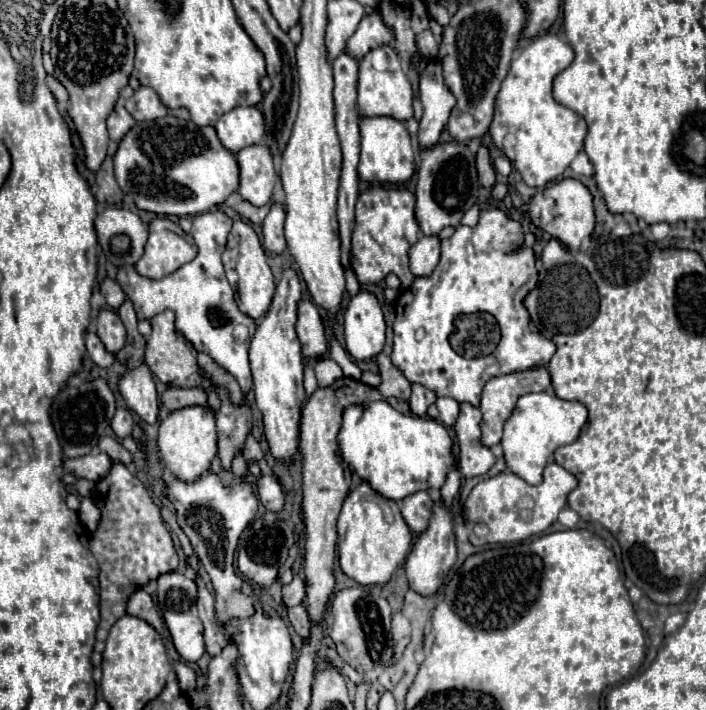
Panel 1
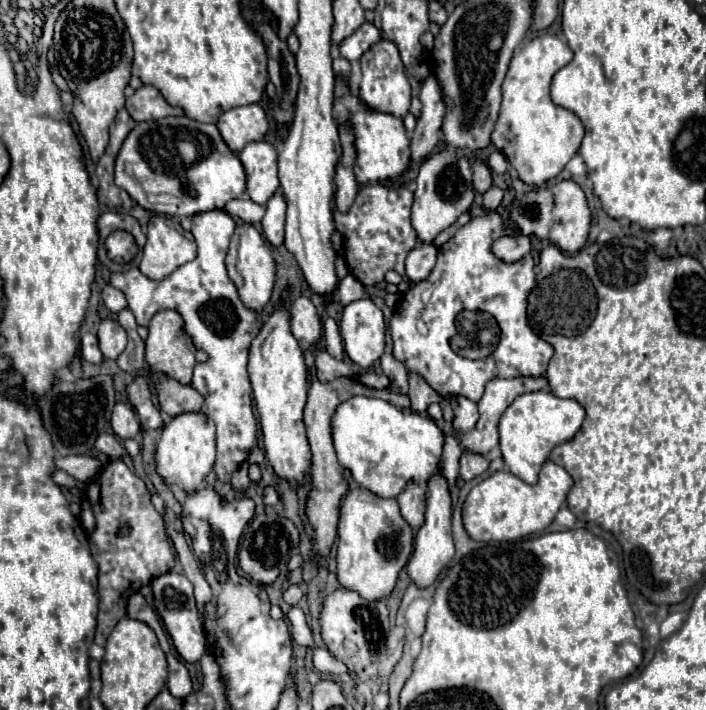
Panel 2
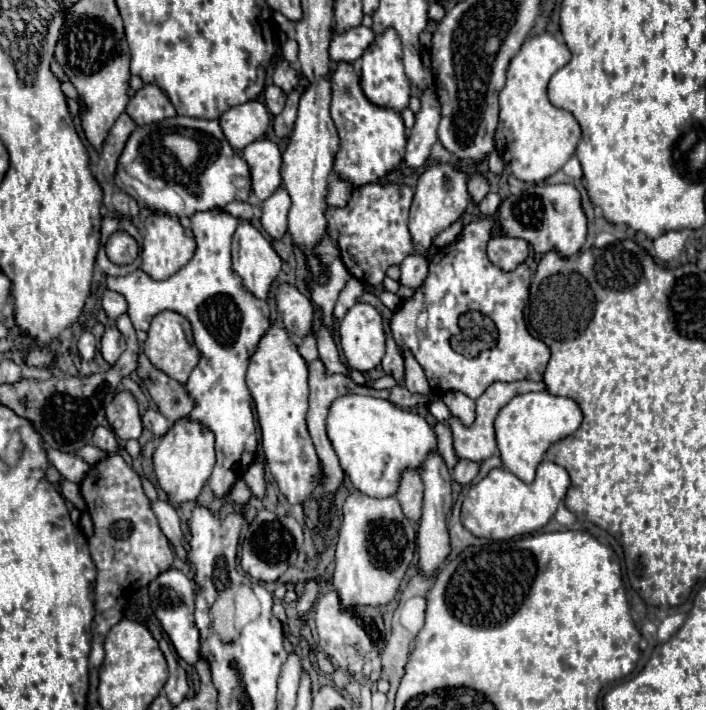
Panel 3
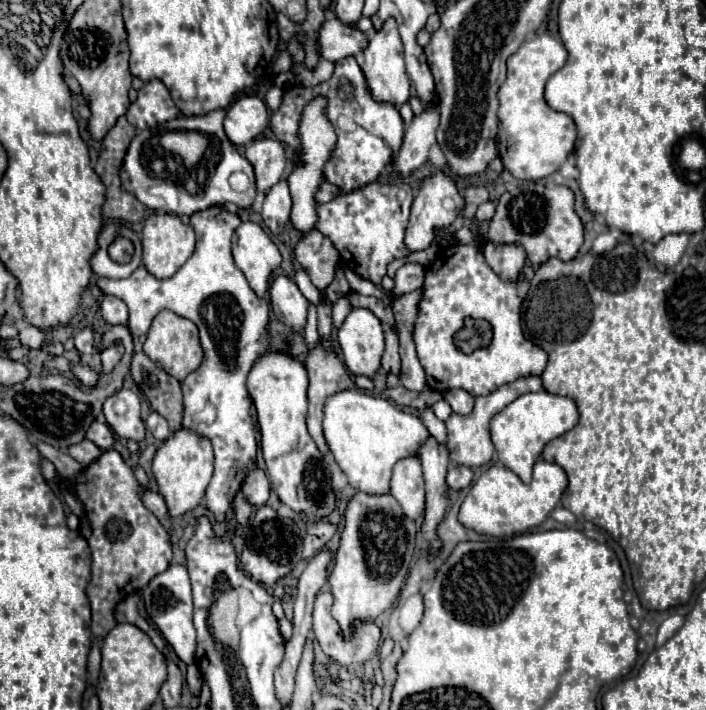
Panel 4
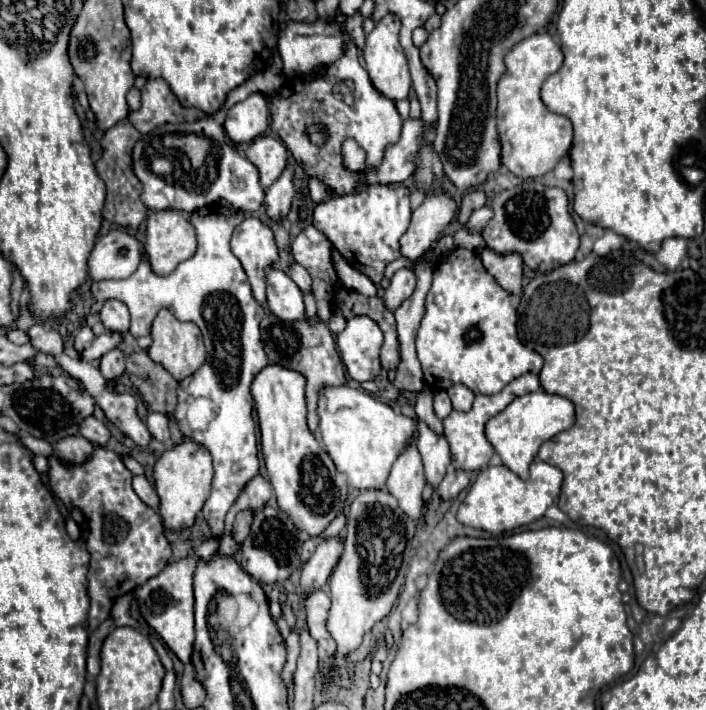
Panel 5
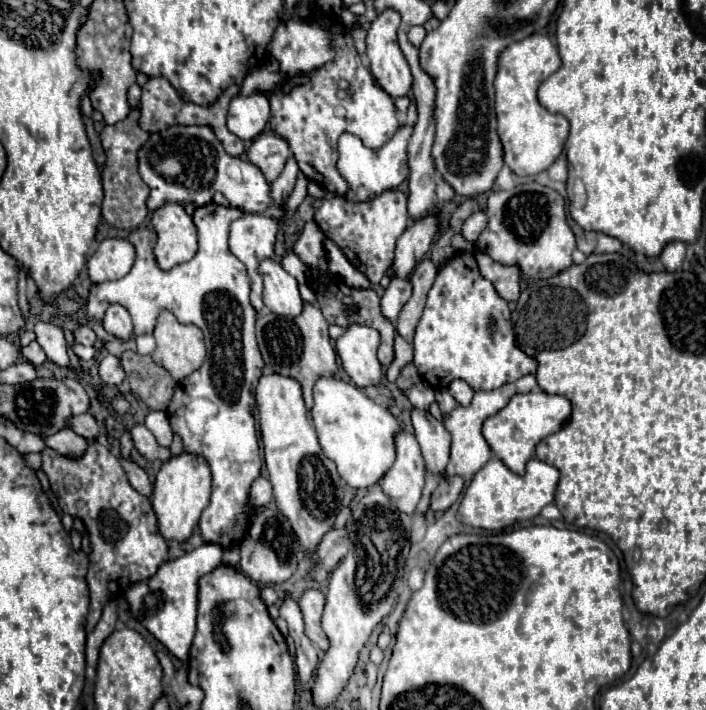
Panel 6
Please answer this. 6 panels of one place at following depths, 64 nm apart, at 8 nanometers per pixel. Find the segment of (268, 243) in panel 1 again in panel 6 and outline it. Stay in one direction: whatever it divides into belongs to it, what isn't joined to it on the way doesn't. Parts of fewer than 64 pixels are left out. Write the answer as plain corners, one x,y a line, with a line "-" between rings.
294,156
288,158
282,174
272,182
272,198
274,202
286,202
294,184
296,184
296,176
298,176
300,168
298,168
298,162

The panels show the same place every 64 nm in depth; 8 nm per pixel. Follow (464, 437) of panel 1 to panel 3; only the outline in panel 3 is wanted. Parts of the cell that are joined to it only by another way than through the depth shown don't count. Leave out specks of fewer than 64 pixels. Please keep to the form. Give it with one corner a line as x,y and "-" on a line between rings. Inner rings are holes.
446,392
442,396
444,404
450,408
452,416
460,418
464,424
472,424
474,422
474,412
476,412
476,404
472,398
468,398
462,392
-
458,460
458,464
452,470
452,480
458,482
460,486
466,486
474,480
474,476
478,474
478,464
470,462
470,460

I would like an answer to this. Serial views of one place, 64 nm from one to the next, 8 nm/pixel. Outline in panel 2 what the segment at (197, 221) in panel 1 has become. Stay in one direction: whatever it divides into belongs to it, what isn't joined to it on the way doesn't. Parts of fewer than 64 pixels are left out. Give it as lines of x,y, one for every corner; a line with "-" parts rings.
224,210
200,212
192,218
192,234
198,244
198,254
192,262
180,266
164,280
150,280
138,268
110,276
110,286
124,292
128,308
138,326
148,326
152,316
162,308
176,310
184,318
186,332
192,336
196,348
208,354
208,360
196,364
192,388
204,396
200,412
212,418
216,426
216,478
226,484
234,470
246,462
250,450
256,446
256,418
252,412
252,388
248,380
248,350
262,328
260,312
246,308
238,296
236,286
226,272
228,244
236,222

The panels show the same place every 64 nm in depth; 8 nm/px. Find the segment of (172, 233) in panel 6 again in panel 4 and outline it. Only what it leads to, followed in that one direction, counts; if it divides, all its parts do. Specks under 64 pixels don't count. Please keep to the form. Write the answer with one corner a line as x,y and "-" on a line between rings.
154,212
146,218
142,230
142,246
144,246
144,266
156,278
170,278
194,252
196,236
194,230
180,220
176,214

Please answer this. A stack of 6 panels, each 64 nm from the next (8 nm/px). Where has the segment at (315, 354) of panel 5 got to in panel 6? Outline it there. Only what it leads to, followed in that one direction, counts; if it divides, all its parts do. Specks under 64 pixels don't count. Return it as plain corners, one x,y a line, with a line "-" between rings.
304,302
300,316
276,316
274,312
264,310
256,320
256,338
258,348
264,358
266,374
282,374
288,378
296,378
302,386
302,396
306,408
312,408
312,386
320,376
334,376
336,372
336,352
330,344
328,322
324,320
320,308
316,304

